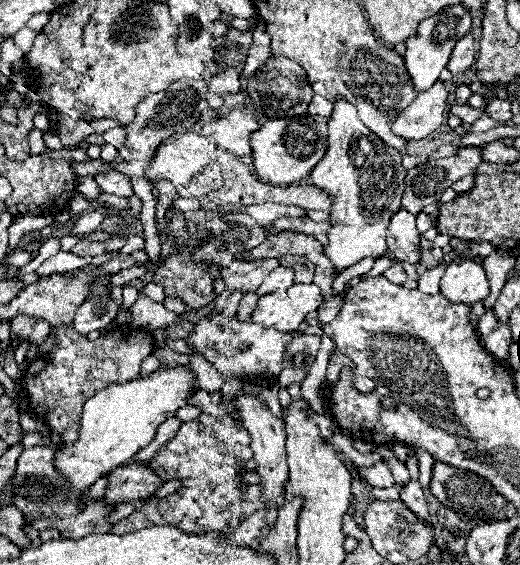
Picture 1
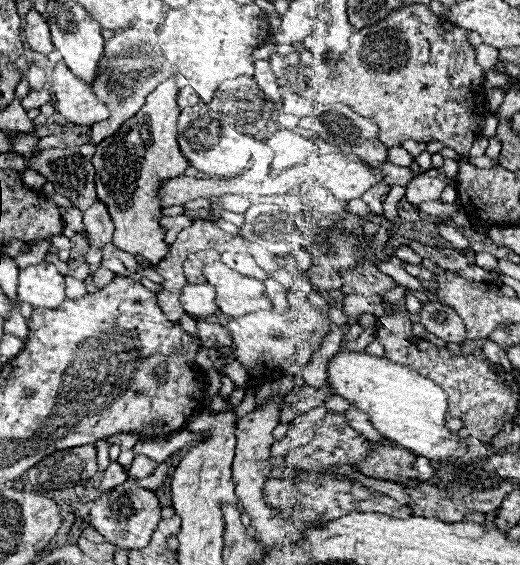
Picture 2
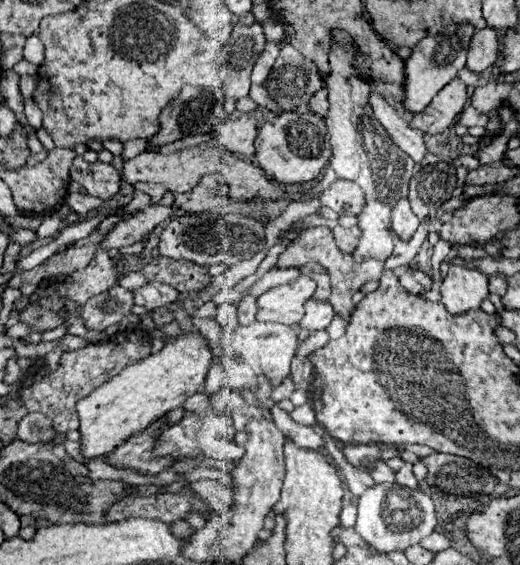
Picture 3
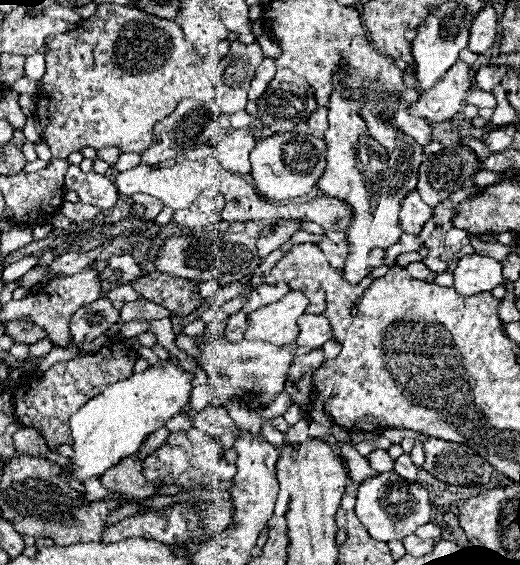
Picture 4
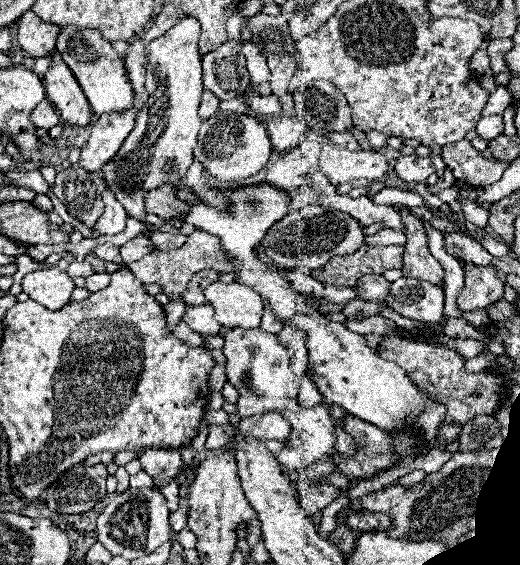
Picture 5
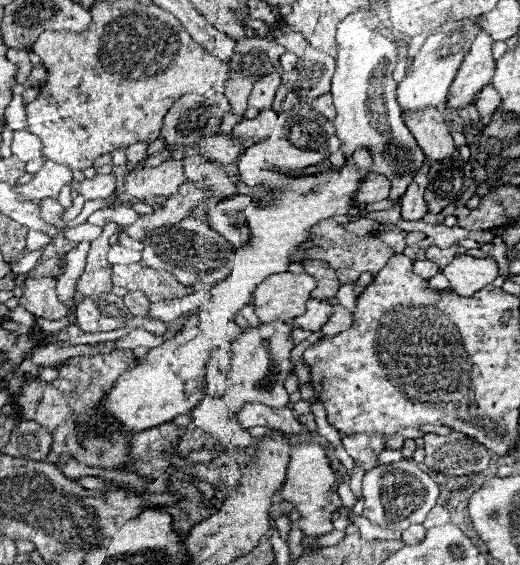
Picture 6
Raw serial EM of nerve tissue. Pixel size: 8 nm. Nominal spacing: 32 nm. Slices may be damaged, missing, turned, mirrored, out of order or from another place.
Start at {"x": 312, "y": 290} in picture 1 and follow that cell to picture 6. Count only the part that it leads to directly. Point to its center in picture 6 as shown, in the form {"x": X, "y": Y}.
{"x": 318, "y": 313}

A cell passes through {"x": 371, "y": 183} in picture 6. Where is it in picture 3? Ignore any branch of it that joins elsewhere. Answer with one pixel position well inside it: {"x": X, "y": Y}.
{"x": 345, "y": 197}

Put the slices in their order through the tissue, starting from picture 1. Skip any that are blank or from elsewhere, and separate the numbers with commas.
1, 2, 4, 3, 5, 6

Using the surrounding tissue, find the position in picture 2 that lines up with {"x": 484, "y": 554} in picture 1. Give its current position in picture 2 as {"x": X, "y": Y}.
{"x": 45, "y": 524}

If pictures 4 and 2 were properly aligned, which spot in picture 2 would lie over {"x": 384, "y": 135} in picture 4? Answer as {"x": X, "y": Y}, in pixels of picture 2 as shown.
{"x": 125, "y": 110}

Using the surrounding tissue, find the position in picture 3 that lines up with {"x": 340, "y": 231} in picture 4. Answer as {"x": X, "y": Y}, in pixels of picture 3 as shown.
{"x": 348, "y": 216}

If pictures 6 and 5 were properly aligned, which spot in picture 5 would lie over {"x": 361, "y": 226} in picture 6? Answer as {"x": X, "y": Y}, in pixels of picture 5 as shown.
{"x": 165, "y": 239}

